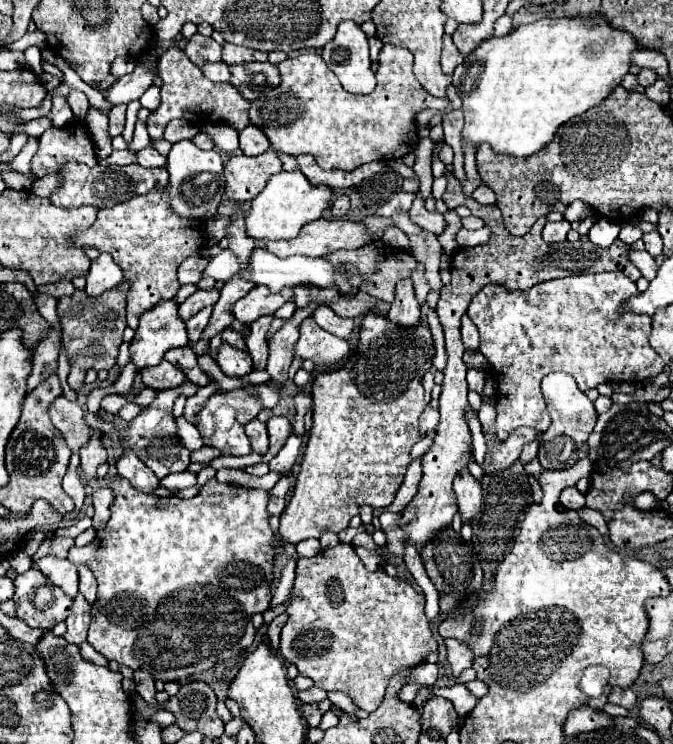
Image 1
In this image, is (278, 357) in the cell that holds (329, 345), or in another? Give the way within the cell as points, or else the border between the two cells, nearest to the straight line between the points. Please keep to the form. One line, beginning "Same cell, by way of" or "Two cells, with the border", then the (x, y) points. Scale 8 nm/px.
Two cells, with the border (294, 359), (294, 357), (292, 357), (292, 347), (294, 343), (298, 340), (299, 326), (305, 318), (312, 317)

